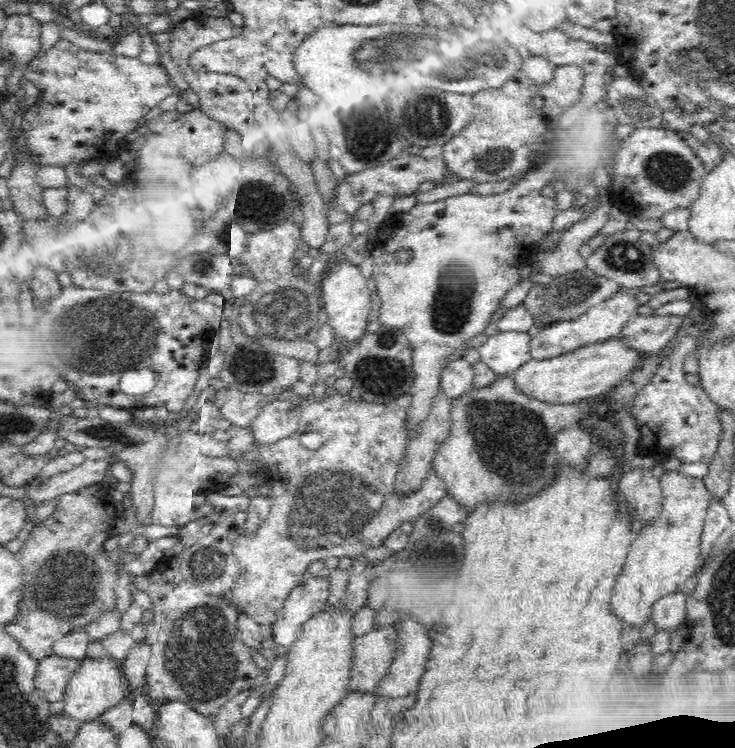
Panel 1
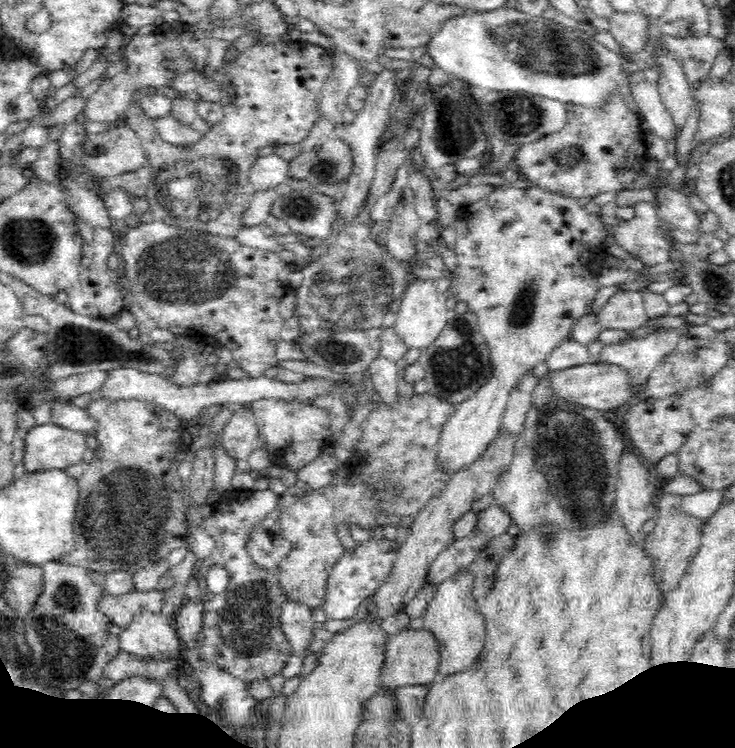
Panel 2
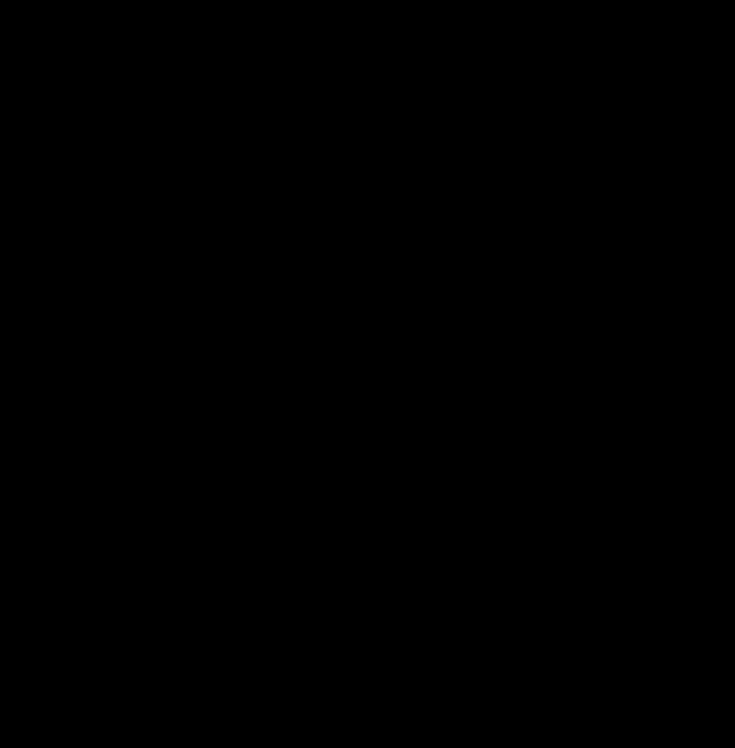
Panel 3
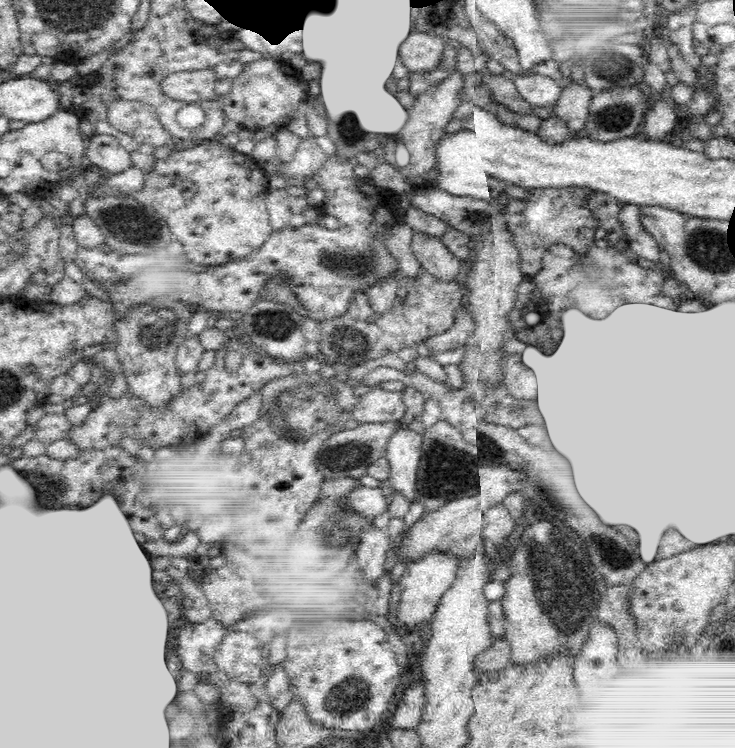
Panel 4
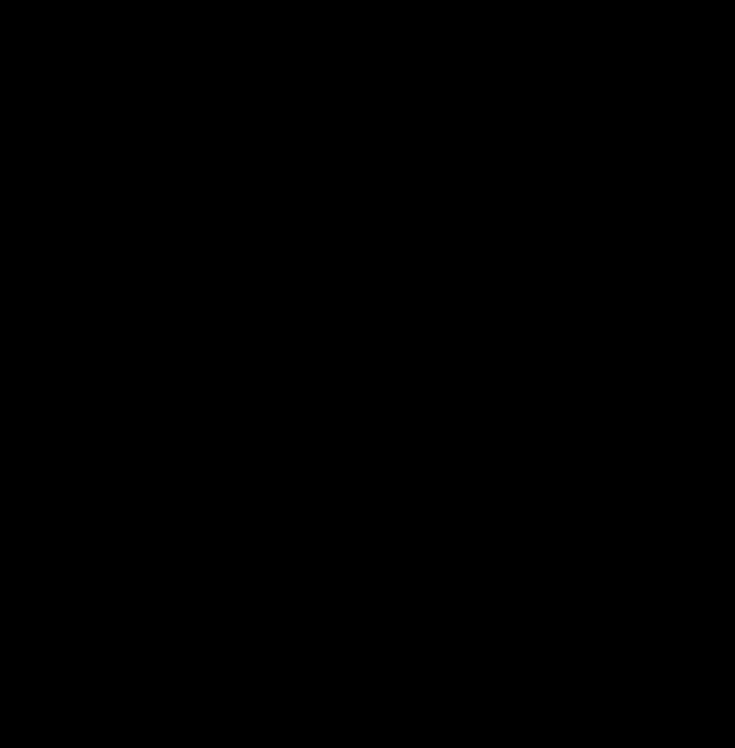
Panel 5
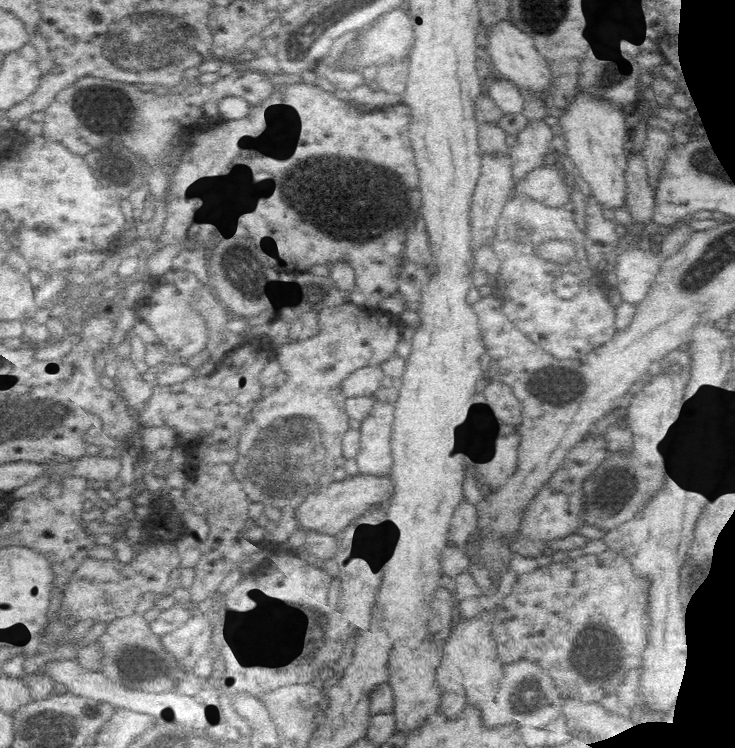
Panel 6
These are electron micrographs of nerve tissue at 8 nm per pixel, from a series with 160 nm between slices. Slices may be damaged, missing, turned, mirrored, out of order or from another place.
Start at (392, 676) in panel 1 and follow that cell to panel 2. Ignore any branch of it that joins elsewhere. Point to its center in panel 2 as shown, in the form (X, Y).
(452, 618)

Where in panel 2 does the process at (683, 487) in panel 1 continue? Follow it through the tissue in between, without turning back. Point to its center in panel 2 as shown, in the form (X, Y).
(690, 612)

